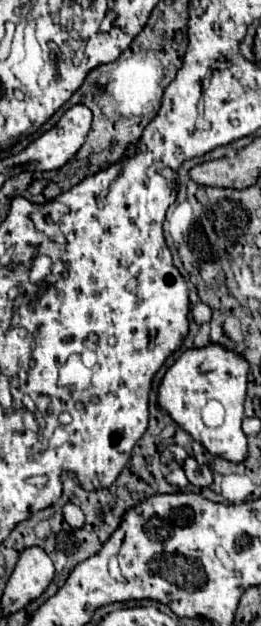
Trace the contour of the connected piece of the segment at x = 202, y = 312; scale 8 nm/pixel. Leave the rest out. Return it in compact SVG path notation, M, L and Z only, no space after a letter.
M196 302L192 306L192 318L194 320L212 320L212 310L204 302Z

